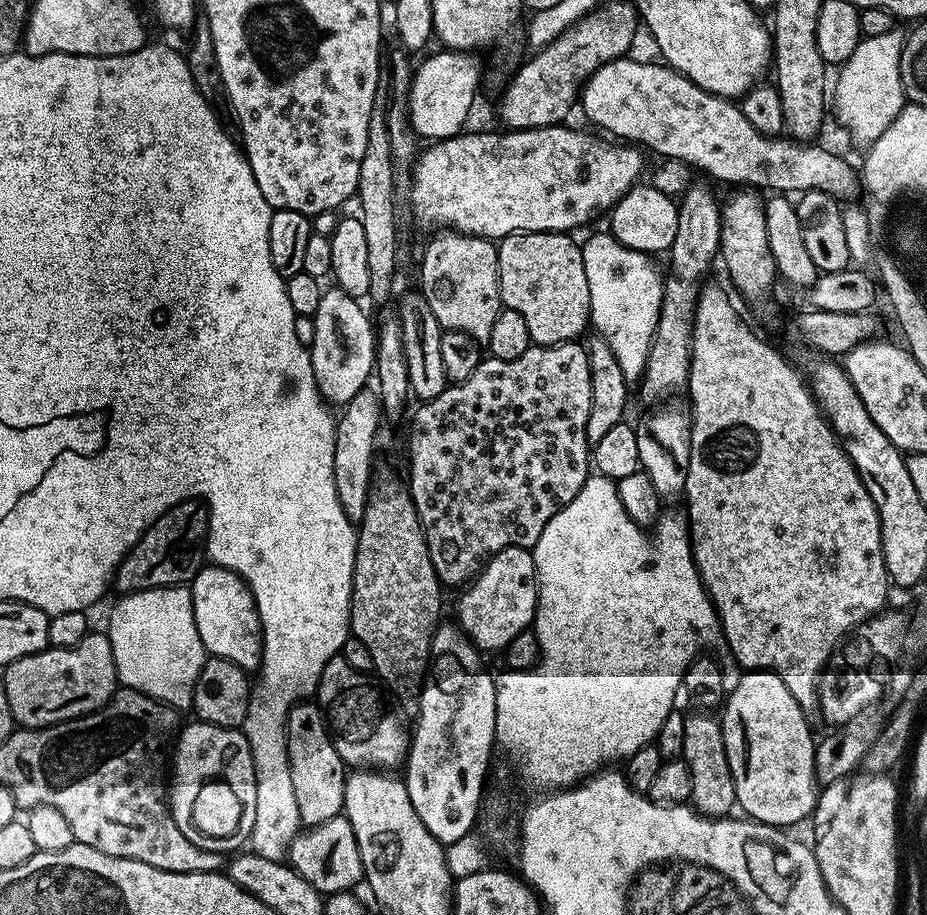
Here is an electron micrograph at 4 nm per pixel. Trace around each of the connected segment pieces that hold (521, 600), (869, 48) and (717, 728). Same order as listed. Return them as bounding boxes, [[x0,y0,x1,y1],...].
[[455,548,536,653],[834,30,906,146],[682,710,737,818]]

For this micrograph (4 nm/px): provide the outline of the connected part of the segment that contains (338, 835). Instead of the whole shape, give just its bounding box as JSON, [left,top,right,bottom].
[286,814,364,894]

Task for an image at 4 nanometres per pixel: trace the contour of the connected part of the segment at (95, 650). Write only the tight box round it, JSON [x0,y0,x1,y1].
[2,631,118,728]

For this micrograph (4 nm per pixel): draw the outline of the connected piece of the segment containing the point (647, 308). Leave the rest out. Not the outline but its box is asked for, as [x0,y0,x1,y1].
[581,232,664,384]

